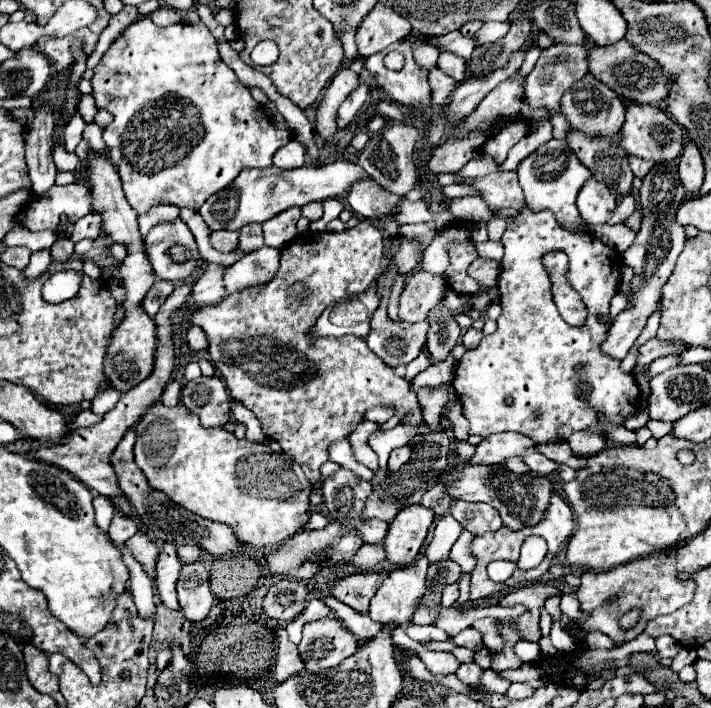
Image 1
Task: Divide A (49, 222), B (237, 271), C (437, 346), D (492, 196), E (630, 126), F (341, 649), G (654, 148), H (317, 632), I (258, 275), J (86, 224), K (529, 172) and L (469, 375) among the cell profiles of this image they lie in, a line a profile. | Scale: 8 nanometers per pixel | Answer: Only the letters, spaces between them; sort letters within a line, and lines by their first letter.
A
B I
C
D
E G
F H
J
K
L

